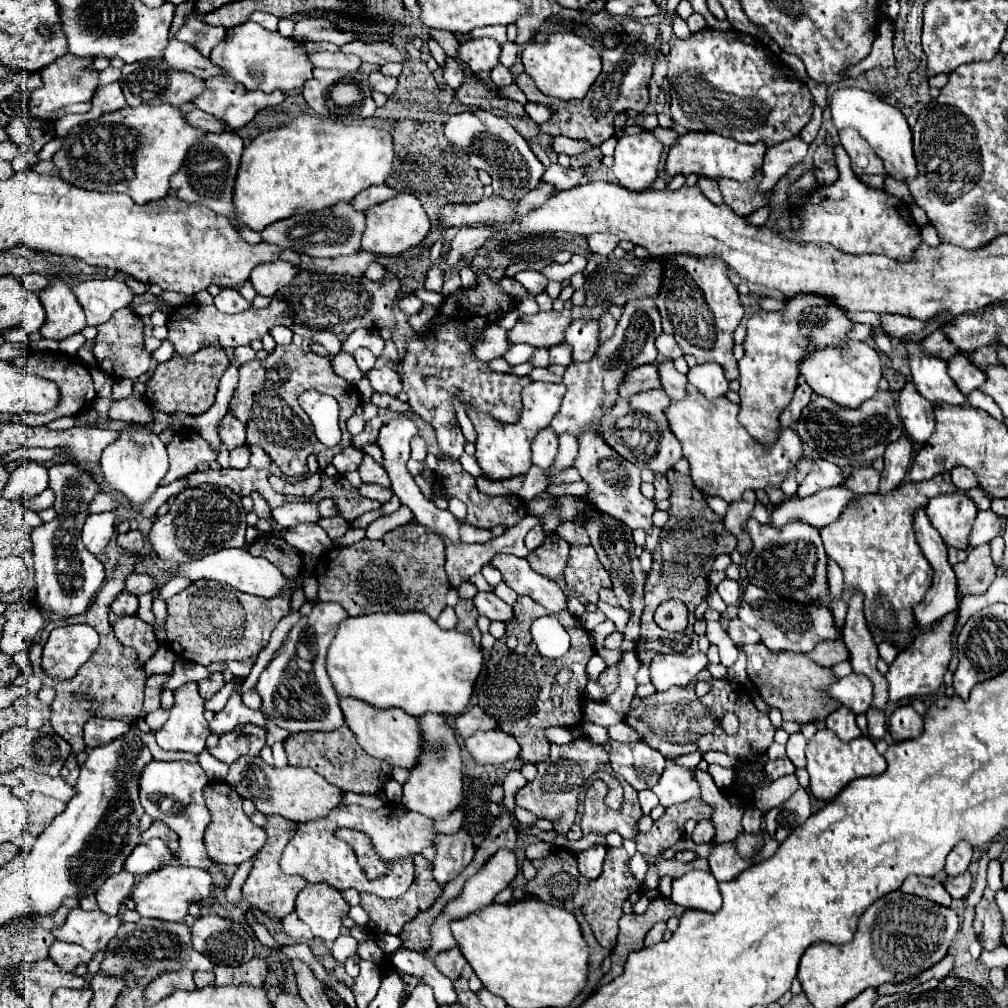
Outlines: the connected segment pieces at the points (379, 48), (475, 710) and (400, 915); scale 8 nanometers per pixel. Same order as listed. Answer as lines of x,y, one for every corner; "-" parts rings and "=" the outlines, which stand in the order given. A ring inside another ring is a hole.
355,40
347,44
347,54
357,54
363,62
379,66
383,66
385,62
403,62
403,54
391,44
363,44
=
473,706
467,712
455,716
455,732
461,738
467,738
477,730
493,730
493,728
497,728
495,720
491,720
491,716
487,716
479,706
=
415,854
413,864
415,864
415,880
413,880
411,888
403,896
399,896
395,900
383,900
383,898
379,898
375,894
365,894
365,892
361,894
361,902
359,904
369,914
367,930
373,936
379,936
379,934
399,934
407,922
411,922
419,912
431,908
431,904
439,898
441,888
439,888
439,884
435,884
433,866
421,854

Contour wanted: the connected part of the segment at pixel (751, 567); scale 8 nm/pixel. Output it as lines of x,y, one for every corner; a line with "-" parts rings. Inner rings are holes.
751,518
747,522
747,530
755,546
745,562
751,584
763,590
775,590
781,598
799,604
815,604
829,594
827,554
823,550
819,528
813,528
801,520
791,520
777,528
771,524
759,524

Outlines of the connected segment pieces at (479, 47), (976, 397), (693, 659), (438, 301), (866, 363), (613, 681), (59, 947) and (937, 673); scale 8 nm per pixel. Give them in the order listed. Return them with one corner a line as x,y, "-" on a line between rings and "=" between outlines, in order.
491,38
467,40
459,46
459,58
465,64
469,64
473,72
493,70
499,64
499,54
501,54
501,46
=
975,392
975,394
971,394
971,396
969,396
969,404
971,404
973,408
983,408
983,410
989,412
995,420
1003,420
1001,408
999,408
987,394
983,394
983,392
=
701,650
695,654
657,654
651,662
651,682
659,692
671,686
687,686
707,664
707,654
=
419,288
417,292
415,292
419,298
423,298
425,300
425,304
431,304
431,306
435,306
437,310
443,306
443,302
445,302
445,296
443,294
437,294
437,292
429,292
429,290
425,290
425,288
=
851,342
847,344
847,348
819,350
803,360
799,372
819,396
827,396
829,400
845,408
857,408
865,400
869,400
877,392
877,384
883,378
879,352
867,342
=
613,664
613,666
607,666
607,670
597,678
605,688
607,688
607,694
611,694
617,686
619,686
619,664
=
55,940
49,948
49,958
53,962
57,962
63,970
75,970
77,964
81,962
89,962
91,960
91,954
85,950
85,948
79,948
77,944
71,944
71,942
59,942
=
957,610
949,612
939,620
939,628
935,632
927,632
911,644
911,652
899,652
899,656
889,666
889,700
899,702
903,698
921,698
937,692
943,684
943,676
947,672
947,664
951,660
951,632
957,622

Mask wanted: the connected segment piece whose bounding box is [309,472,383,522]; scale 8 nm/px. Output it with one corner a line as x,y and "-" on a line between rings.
321,472
321,488
315,496
311,496
309,500
317,502
321,498
331,498
339,510
339,514
343,518
347,518
349,522
353,522
357,516
365,514
365,512
371,512
371,510
379,510
383,504
379,502
373,502
373,500
367,500
363,496
359,496
357,488
353,488
343,476
327,476
325,472

